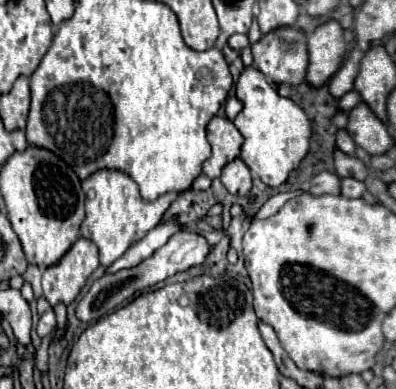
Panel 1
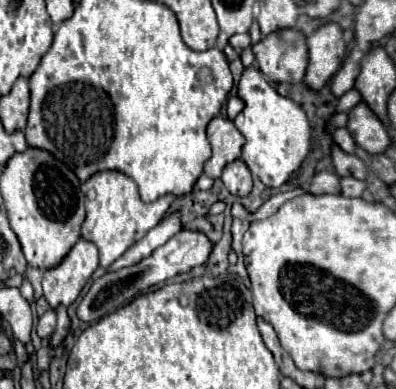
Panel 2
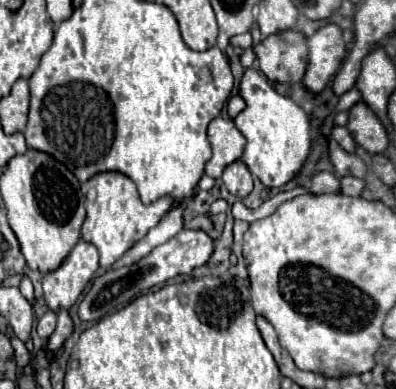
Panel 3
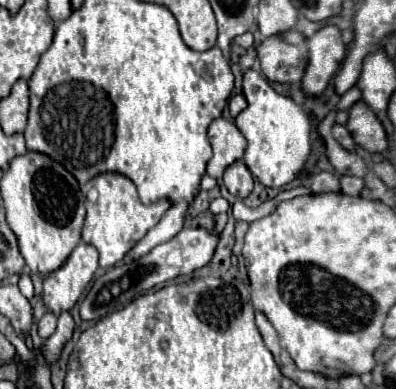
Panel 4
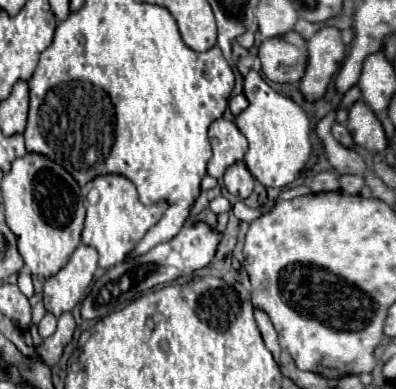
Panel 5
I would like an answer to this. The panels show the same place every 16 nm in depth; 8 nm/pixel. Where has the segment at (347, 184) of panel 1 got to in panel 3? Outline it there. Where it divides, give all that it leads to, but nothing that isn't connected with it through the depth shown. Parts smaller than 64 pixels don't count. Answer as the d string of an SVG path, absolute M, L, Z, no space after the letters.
M342 176L340 184L342 184L342 192L346 196L360 196L360 192L364 190L364 180L354 178L354 176Z

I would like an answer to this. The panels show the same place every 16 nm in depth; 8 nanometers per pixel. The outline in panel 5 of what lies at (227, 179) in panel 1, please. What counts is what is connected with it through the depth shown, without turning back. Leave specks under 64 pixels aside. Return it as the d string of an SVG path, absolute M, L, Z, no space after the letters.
M236 162L236 164L232 164L226 170L226 174L224 174L224 186L226 186L226 190L232 196L236 196L240 200L244 200L244 198L248 198L252 194L254 178L248 172L248 168L246 168L244 162Z

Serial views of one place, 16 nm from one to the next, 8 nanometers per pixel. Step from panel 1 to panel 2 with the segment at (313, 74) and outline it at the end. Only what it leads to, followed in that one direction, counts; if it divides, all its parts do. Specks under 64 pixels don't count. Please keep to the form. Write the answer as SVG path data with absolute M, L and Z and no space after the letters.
M334 22L318 28L312 36L308 36L308 54L310 62L304 76L304 84L310 90L318 92L336 74L346 56L342 28Z

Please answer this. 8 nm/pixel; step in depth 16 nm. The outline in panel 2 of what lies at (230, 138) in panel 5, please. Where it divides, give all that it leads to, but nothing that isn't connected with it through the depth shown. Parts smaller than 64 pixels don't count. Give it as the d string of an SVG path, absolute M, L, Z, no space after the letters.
M214 118L208 124L208 140L212 144L212 158L204 164L204 174L210 178L220 178L222 170L240 158L244 148L244 136L238 132L232 120L228 118Z

